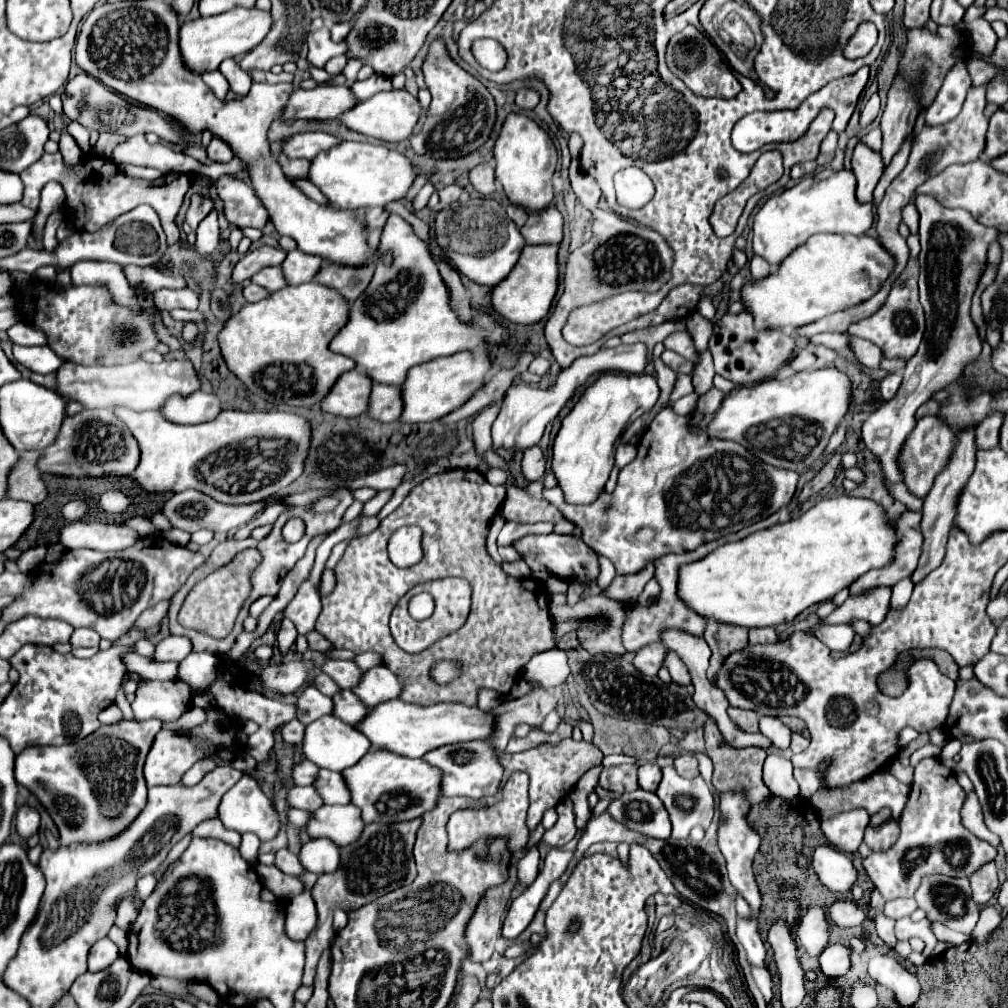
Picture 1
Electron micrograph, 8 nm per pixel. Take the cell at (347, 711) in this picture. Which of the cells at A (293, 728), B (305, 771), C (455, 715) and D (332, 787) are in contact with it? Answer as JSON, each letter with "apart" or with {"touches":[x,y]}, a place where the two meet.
{"A":"apart","B":"apart","C":{"touches":[363,717]},"D":"apart"}

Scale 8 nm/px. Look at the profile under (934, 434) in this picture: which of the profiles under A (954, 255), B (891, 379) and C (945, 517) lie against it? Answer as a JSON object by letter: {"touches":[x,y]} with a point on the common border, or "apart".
{"A":{"touches":[900,452]},"B":"apart","C":{"touches":[945,464]}}

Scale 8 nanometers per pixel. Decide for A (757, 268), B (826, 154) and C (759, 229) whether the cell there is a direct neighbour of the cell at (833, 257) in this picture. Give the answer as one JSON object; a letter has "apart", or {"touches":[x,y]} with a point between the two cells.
{"A":{"touches":[765,277]},"B":"apart","C":{"touches":[819,233]}}

